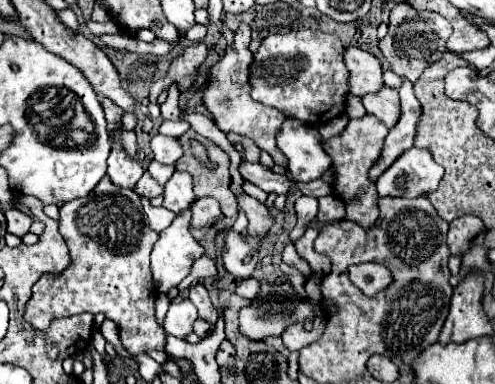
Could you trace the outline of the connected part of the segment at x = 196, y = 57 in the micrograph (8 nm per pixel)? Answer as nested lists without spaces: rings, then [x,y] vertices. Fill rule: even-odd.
[[[204,43],[186,47],[186,49],[170,63],[168,73],[166,73],[162,79],[158,79],[156,83],[152,83],[150,95],[148,95],[150,103],[157,103],[158,95],[160,95],[164,89],[168,89],[172,83],[176,83],[176,85],[178,85],[178,91],[184,93],[184,91],[192,85],[192,81],[194,81],[194,77],[196,77],[196,71],[198,71],[200,63],[206,59],[206,55],[208,55],[208,49],[206,49]]]

